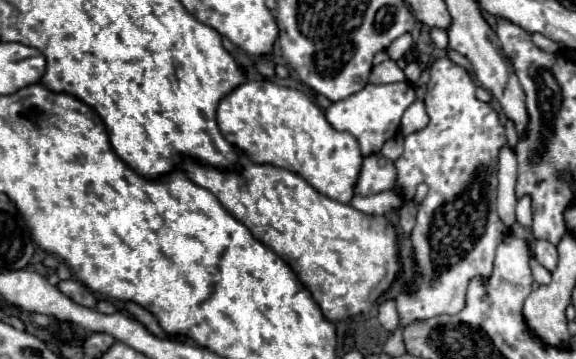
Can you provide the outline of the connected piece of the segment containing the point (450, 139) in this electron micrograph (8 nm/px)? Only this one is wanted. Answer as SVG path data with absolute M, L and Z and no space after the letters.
M438 59L430 69L430 87L426 93L426 113L430 123L404 139L404 153L396 159L398 183L396 191L402 197L414 197L418 183L430 187L426 199L420 203L416 225L412 229L412 245L416 253L416 265L420 269L418 287L414 293L402 293L396 299L400 329L412 325L414 321L426 321L438 315L460 313L466 305L466 289L474 277L490 279L494 269L494 251L502 237L508 233L506 225L496 213L496 195L498 195L498 153L506 145L506 131L500 125L498 113L488 105L476 99L476 83L470 73L452 63L450 59Z

